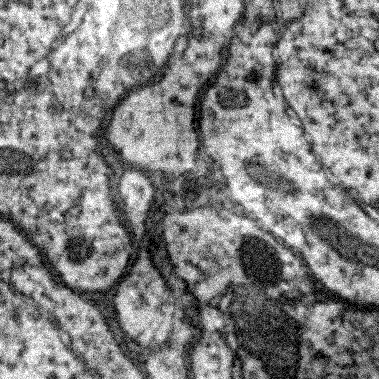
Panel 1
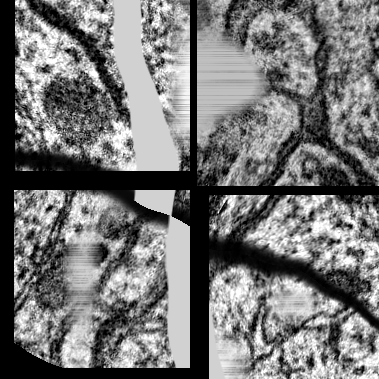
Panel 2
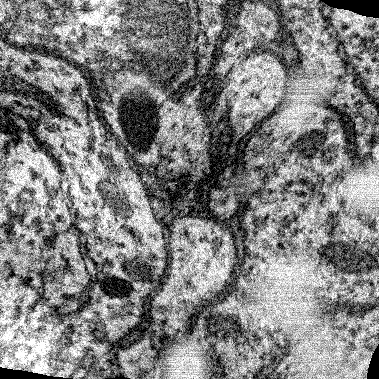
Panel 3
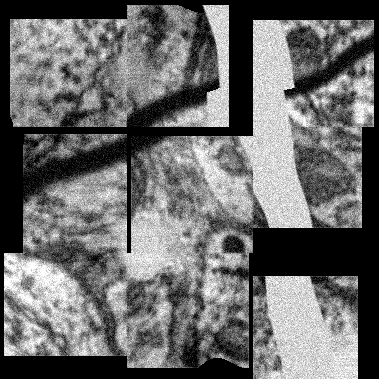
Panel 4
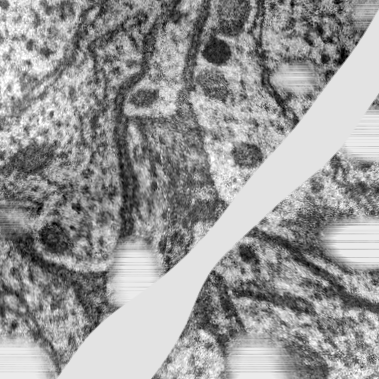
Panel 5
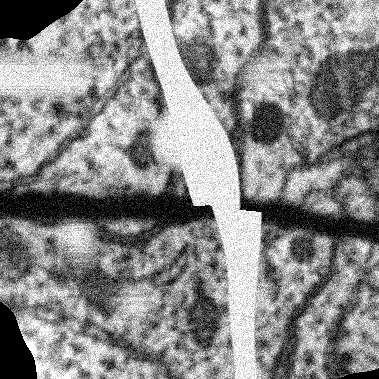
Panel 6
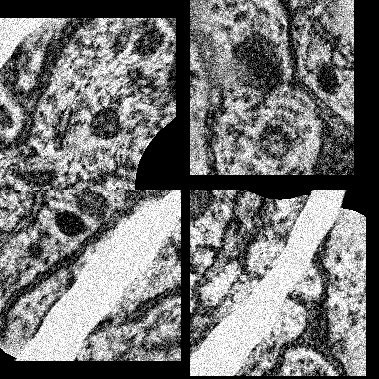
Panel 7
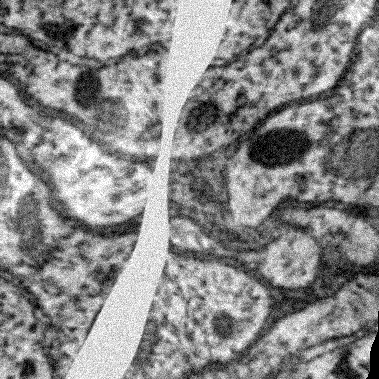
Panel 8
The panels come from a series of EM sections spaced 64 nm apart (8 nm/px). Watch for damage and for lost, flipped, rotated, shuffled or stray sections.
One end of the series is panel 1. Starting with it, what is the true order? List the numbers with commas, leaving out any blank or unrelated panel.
1, 3, 8, 6, 7, 5, 2, 4

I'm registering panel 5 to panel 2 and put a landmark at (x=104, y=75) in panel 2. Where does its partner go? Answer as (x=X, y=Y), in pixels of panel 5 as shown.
(x=323, y=274)

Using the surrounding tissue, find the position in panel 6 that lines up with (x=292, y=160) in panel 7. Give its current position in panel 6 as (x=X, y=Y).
(x=144, y=178)

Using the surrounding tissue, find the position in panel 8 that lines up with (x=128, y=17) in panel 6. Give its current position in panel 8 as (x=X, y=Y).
(x=265, y=15)

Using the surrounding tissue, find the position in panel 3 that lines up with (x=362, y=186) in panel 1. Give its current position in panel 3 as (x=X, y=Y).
(x=33, y=149)

